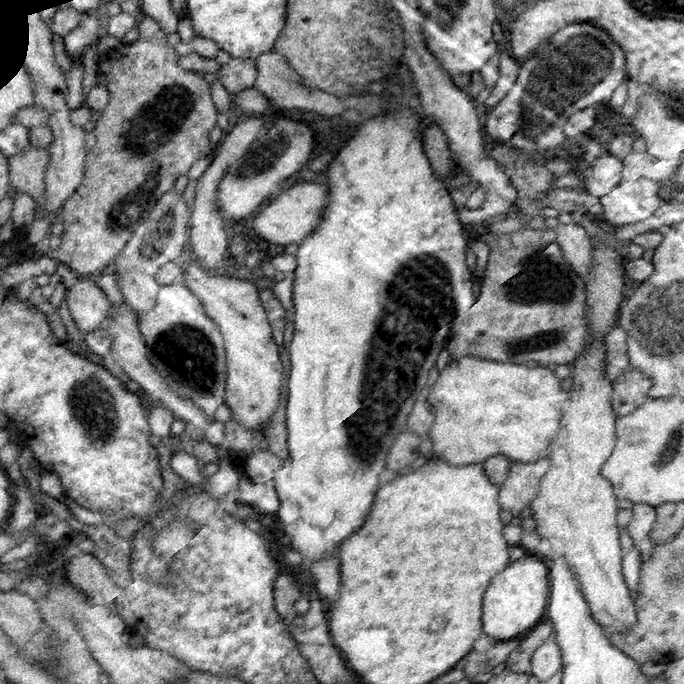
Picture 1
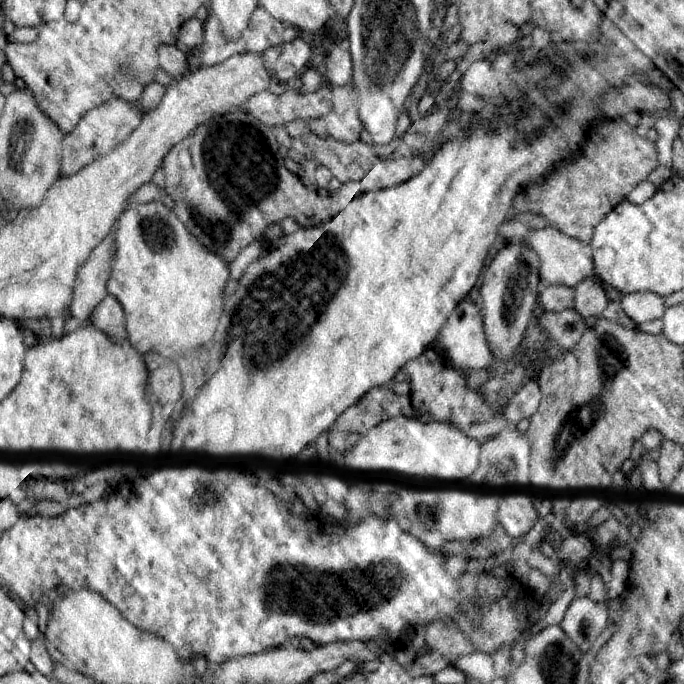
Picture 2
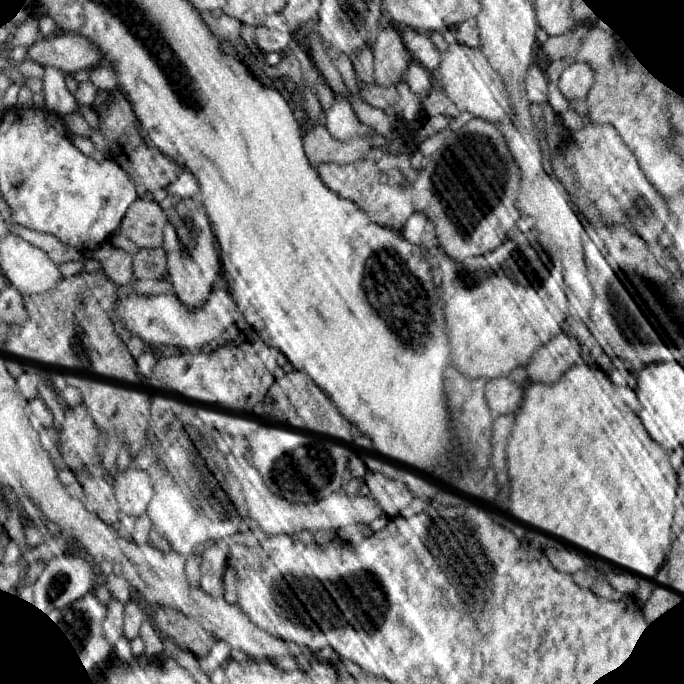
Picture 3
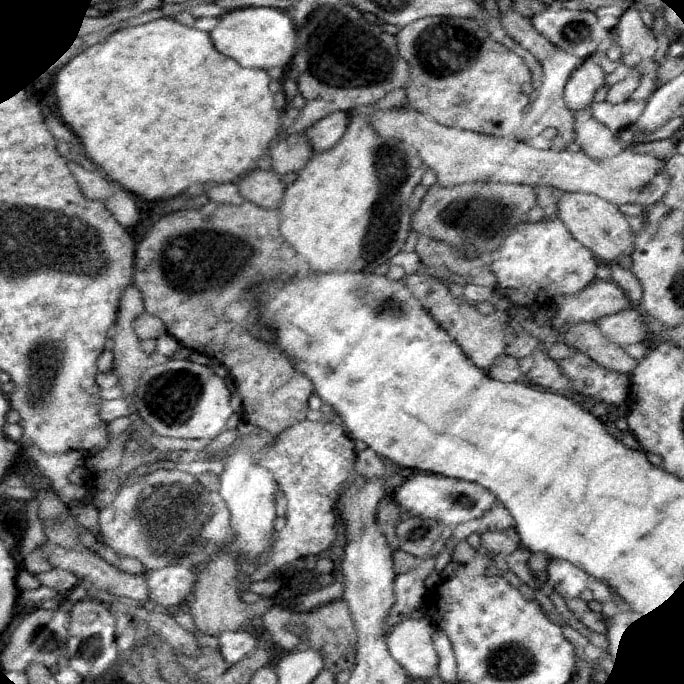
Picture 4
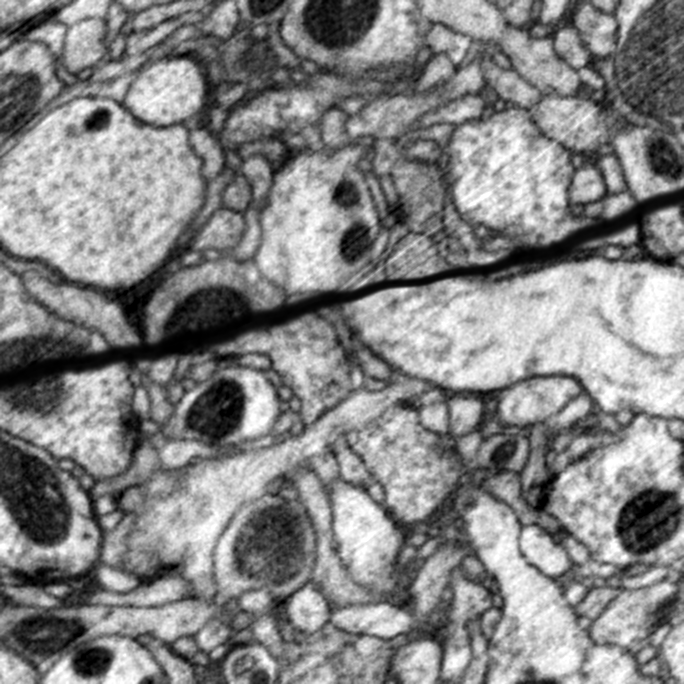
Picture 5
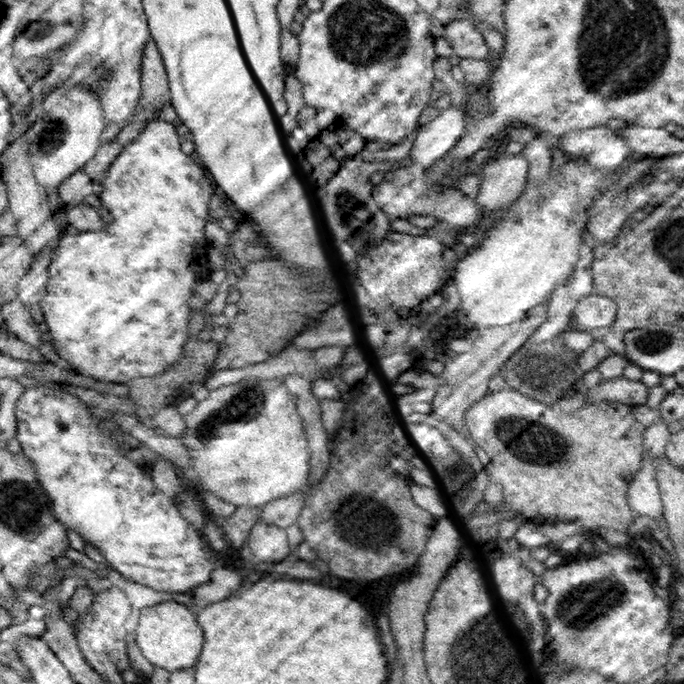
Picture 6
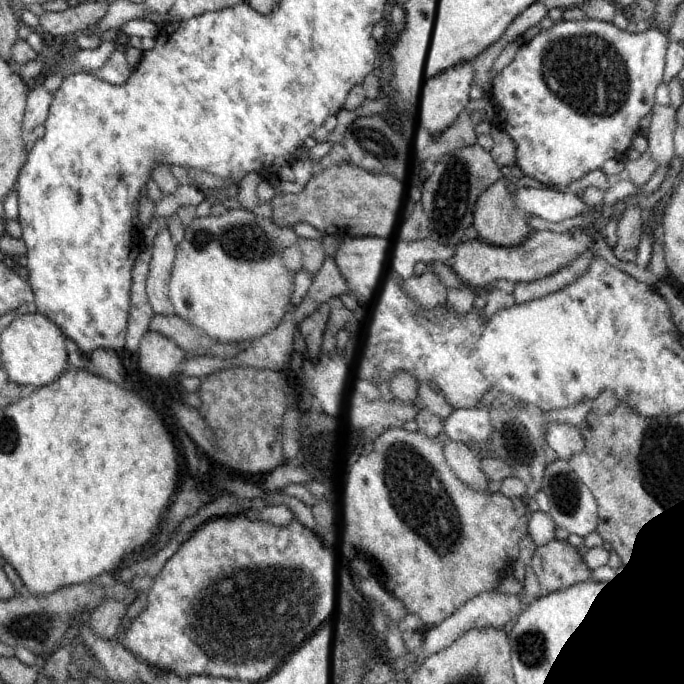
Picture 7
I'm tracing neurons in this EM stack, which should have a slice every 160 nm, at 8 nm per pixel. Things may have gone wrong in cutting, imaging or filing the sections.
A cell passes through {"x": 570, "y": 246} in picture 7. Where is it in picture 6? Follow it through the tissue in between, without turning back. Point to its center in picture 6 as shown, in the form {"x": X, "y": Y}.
{"x": 403, "y": 270}

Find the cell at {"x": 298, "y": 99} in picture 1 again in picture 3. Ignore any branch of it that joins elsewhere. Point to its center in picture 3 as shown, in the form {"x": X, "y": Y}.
{"x": 144, "y": 223}

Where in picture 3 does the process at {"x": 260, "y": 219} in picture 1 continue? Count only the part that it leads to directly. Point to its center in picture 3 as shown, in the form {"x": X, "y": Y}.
{"x": 157, "y": 319}

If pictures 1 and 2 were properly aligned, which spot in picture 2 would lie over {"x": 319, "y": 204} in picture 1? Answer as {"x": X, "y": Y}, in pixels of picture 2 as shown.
{"x": 442, "y": 303}

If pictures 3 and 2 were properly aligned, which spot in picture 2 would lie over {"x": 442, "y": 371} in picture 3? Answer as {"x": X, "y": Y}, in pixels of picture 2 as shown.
{"x": 245, "y": 350}

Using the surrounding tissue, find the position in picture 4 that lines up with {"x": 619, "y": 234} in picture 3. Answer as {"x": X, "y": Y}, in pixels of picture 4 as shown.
{"x": 418, "y": 71}

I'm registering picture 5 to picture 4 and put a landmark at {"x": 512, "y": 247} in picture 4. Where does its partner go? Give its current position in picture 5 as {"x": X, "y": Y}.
{"x": 477, "y": 175}

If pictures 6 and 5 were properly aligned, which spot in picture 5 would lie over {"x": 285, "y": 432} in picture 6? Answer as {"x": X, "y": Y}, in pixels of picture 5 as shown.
{"x": 320, "y": 282}

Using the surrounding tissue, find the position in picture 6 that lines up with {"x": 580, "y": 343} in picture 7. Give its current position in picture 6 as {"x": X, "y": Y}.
{"x": 543, "y": 229}

